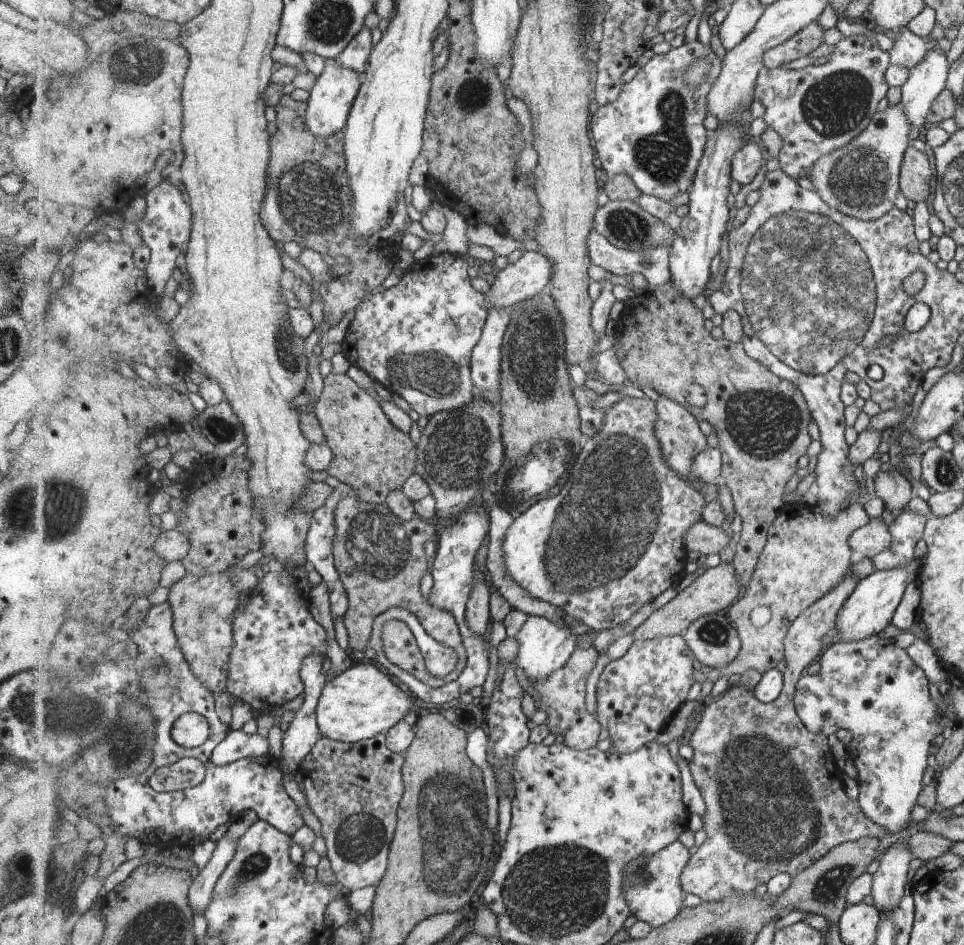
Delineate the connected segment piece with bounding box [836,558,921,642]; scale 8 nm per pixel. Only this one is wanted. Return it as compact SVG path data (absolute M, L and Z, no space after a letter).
M917 558L907 560L905 564L891 569L881 569L860 580L858 588L855 588L850 599L843 604L842 611L839 612L839 624L836 632L839 633L839 642L854 642L855 640L865 640L891 625L893 610L897 608L907 582L917 581L919 562Z

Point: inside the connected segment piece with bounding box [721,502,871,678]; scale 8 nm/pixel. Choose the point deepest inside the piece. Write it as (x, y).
(807, 554)

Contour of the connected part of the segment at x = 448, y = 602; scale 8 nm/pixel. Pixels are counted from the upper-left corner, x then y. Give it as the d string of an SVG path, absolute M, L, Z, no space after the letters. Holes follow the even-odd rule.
M483 502L467 508L456 523L447 526L438 541L431 571L434 585L427 599L431 608L427 608L427 614L423 614L423 618L419 618L415 612L412 613L418 626L411 628L411 632L413 635L423 635L415 640L417 640L419 650L425 656L427 672L431 676L442 678L442 680L451 680L451 674L457 672L457 680L449 682L445 686L431 688L419 681L414 675L391 663L389 658L385 656L383 638L381 638L385 624L381 624L381 616L375 618L375 630L373 630L373 640L371 640L371 649L375 652L375 662L383 666L390 677L395 676L405 684L414 697L440 708L454 704L461 694L469 692L471 688L482 687L487 680L487 674L489 674L489 644L485 642L483 636L475 634L474 629L467 622L466 612L469 594L475 584L475 580L473 580L475 556L477 556L481 545L484 544L485 536L489 535L490 527L489 509ZM459 664L466 666L461 676L459 676Z

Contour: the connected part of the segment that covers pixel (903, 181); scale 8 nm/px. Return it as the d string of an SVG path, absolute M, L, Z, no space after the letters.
M913 147L907 148L899 172L899 190L905 200L913 204L926 202L925 198L929 194L929 178L931 168L925 154L921 154L921 150L917 152Z

